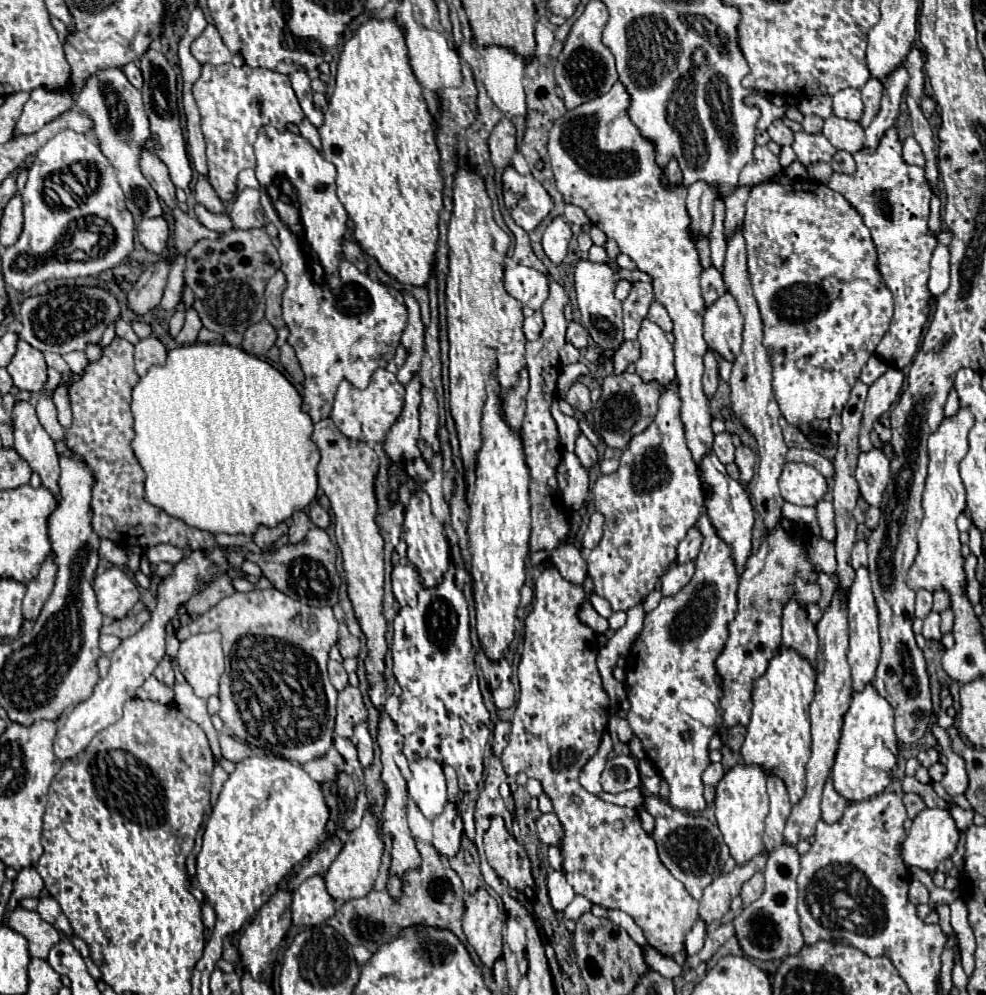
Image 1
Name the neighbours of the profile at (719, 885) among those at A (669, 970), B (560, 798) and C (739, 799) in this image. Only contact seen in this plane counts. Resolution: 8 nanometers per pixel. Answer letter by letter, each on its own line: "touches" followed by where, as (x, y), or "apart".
A: apart
B: touches (697, 909)
C: touches (750, 860)

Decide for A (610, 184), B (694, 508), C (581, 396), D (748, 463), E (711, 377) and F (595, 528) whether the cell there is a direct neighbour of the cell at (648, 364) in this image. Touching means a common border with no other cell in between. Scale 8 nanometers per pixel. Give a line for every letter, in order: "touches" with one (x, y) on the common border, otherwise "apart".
A: touches (673, 361)
B: touches (668, 386)
C: apart
D: apart
E: apart
F: apart

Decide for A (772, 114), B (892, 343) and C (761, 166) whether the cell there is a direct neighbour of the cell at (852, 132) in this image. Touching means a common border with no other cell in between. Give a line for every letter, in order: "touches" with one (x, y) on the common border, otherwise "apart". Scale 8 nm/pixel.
A: apart
B: touches (859, 149)
C: apart

